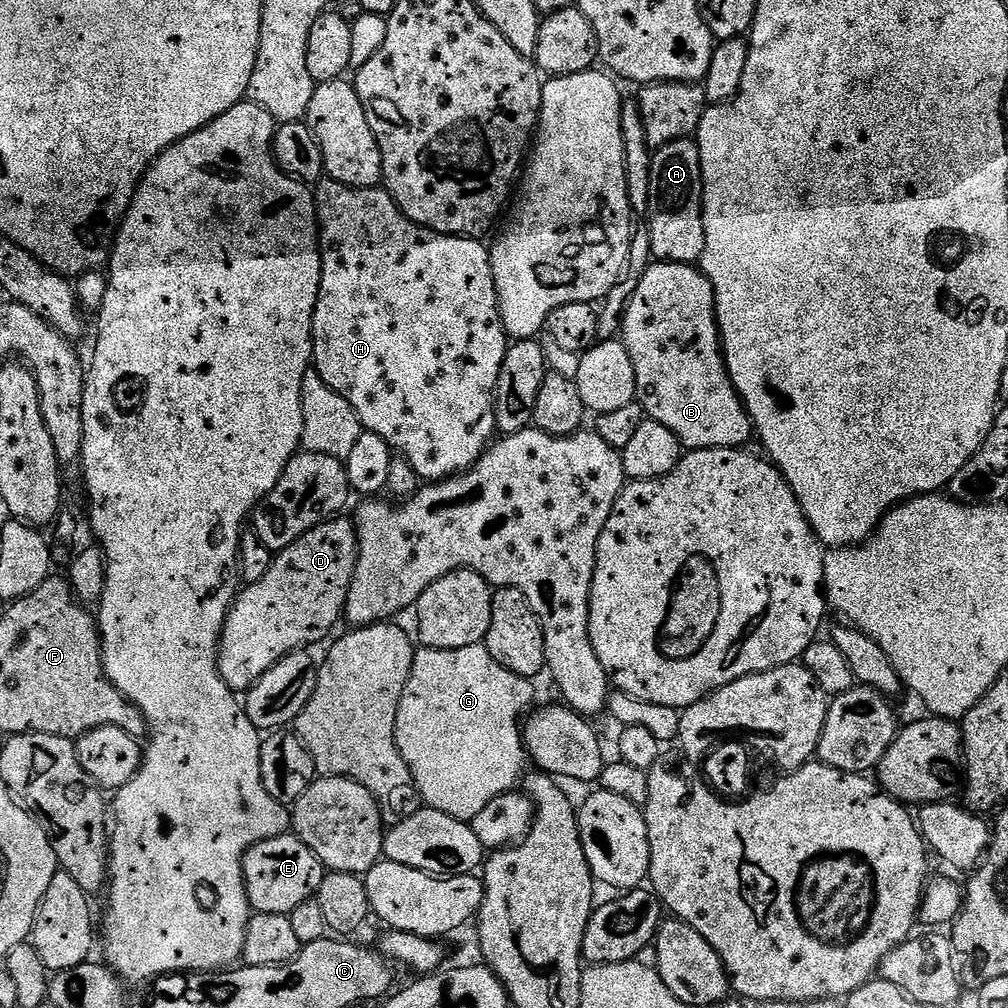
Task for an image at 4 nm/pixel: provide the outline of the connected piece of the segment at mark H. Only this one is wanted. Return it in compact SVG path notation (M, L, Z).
M331 178L321 179L320 183L315 185L314 199L316 201L316 219L320 230L320 289L318 290L318 302L314 306L314 314L312 315L312 364L314 371L322 378L322 382L326 382L326 386L330 386L330 390L334 390L338 394L342 394L342 398L346 398L346 402L350 402L350 406L354 406L354 414L358 414L360 426L363 431L378 434L378 438L383 440L392 447L393 453L399 454L408 460L410 466L417 472L419 479L424 482L435 482L438 480L446 480L449 476L455 476L462 472L467 472L472 465L479 462L481 456L488 451L493 443L494 437L497 435L496 426L496 386L498 384L498 374L504 365L504 356L508 353L510 337L504 330L504 323L500 320L500 307L498 306L498 294L494 286L494 270L492 269L492 258L487 247L483 248L481 241L476 238L467 236L444 236L440 232L431 232L428 228L421 228L415 224L410 218L406 218L402 214L402 210L396 204L396 199L389 193L384 191L383 187L375 188L351 188L345 184L339 184L338 181Z

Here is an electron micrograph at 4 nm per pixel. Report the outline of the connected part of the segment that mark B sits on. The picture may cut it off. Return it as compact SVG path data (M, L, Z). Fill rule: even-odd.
M652 262L652 265L640 276L636 289L632 292L628 304L623 309L622 339L626 350L630 354L630 362L634 362L634 374L636 375L636 400L644 408L645 417L673 432L685 449L695 450L698 448L739 448L743 449L748 439L753 439L754 429L752 420L748 417L748 411L740 401L736 393L736 387L732 385L732 379L724 365L724 354L720 347L720 327L716 325L716 295L711 282L704 277L699 267L690 264L669 264L667 262Z

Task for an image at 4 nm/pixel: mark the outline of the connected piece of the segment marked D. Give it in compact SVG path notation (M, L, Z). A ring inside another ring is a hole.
M333 518L314 526L306 534L299 536L290 546L286 546L272 558L266 578L241 587L232 608L224 620L220 635L220 645L216 648L216 665L226 686L237 694L247 693L284 656L299 652L304 644L316 644L332 632L336 623L341 623L350 582L356 569L356 526L351 519Z

